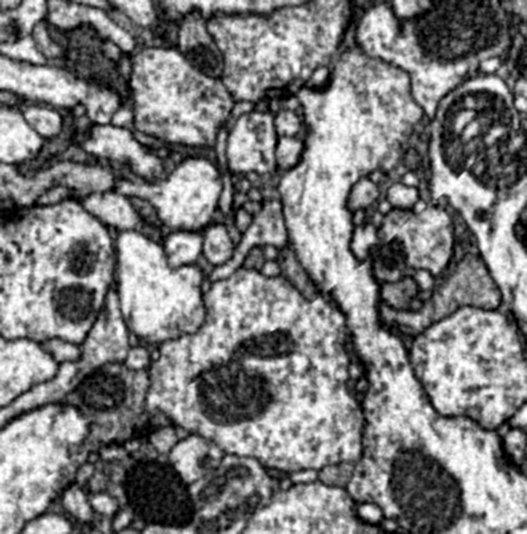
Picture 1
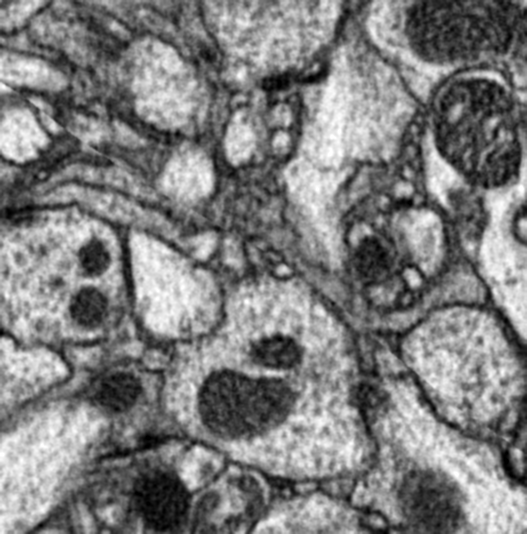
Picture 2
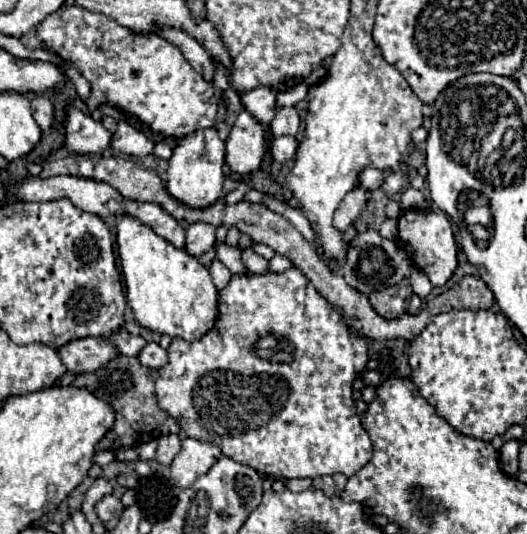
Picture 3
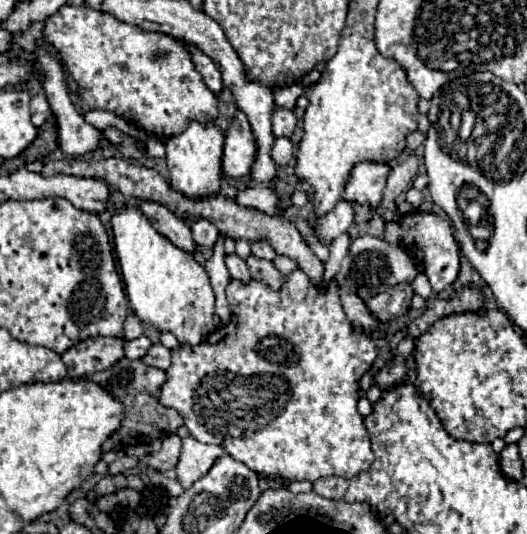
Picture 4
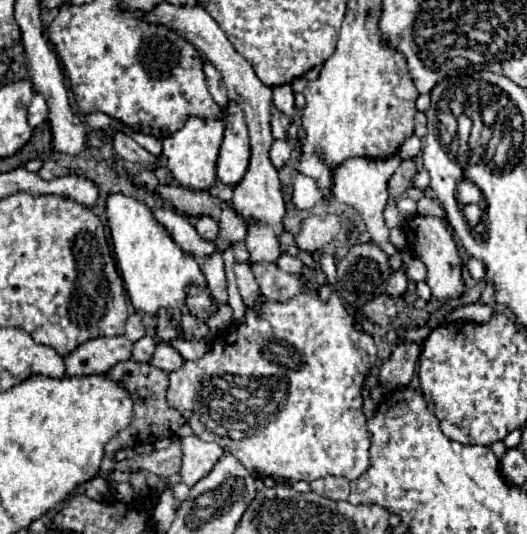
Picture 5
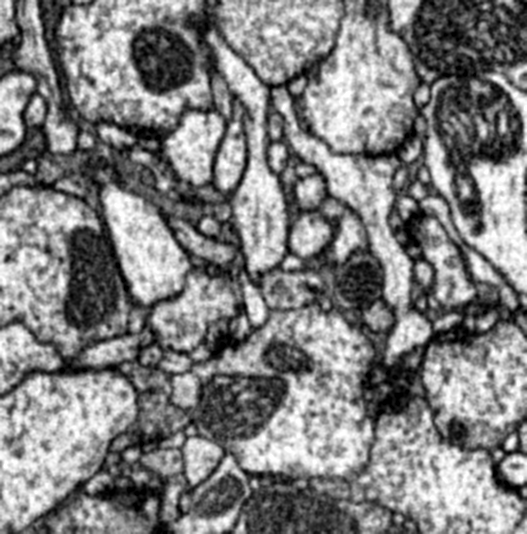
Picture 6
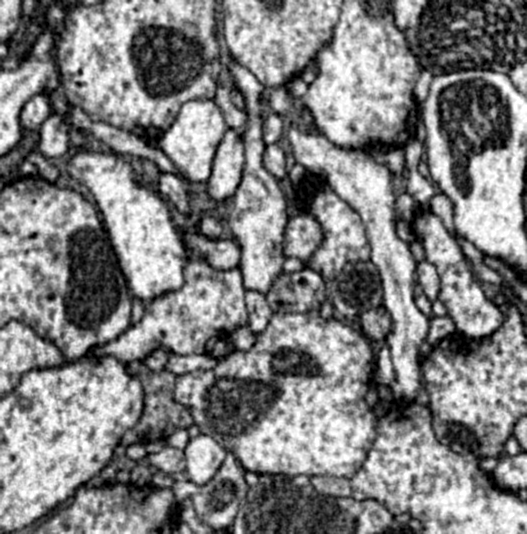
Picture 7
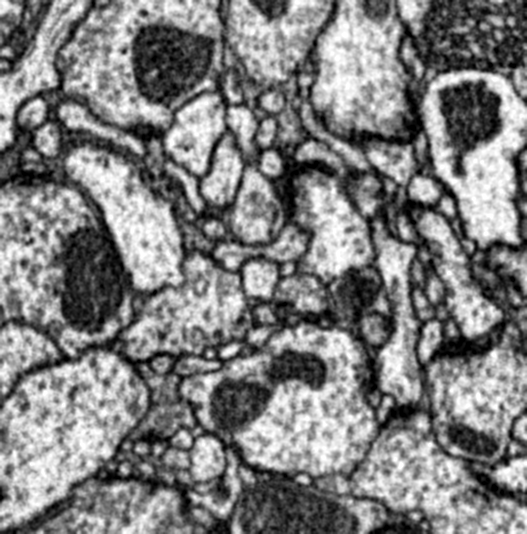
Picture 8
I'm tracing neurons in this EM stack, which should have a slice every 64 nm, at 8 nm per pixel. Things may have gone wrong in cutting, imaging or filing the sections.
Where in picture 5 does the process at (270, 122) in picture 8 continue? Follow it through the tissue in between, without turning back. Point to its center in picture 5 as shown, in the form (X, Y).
(281, 122)

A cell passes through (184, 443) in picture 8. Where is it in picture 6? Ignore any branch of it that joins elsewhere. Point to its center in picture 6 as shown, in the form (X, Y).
(177, 441)

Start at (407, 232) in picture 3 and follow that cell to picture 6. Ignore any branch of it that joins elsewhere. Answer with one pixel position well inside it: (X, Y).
(451, 287)

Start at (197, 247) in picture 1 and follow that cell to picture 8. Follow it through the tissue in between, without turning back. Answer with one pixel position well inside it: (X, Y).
(214, 229)

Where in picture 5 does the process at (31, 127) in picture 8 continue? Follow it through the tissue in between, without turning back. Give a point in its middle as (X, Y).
(38, 110)

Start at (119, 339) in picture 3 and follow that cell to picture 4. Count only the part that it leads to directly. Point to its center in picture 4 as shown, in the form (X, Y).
(133, 349)

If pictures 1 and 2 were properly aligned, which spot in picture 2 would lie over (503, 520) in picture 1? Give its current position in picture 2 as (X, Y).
(505, 528)

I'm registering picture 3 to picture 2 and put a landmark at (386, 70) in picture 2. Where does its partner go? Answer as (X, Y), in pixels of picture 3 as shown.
(393, 75)

